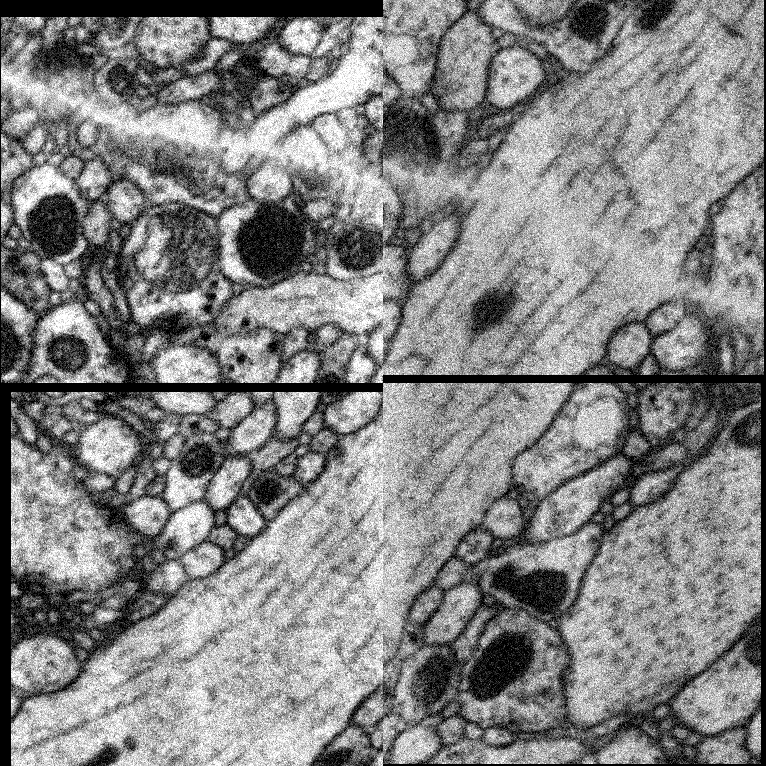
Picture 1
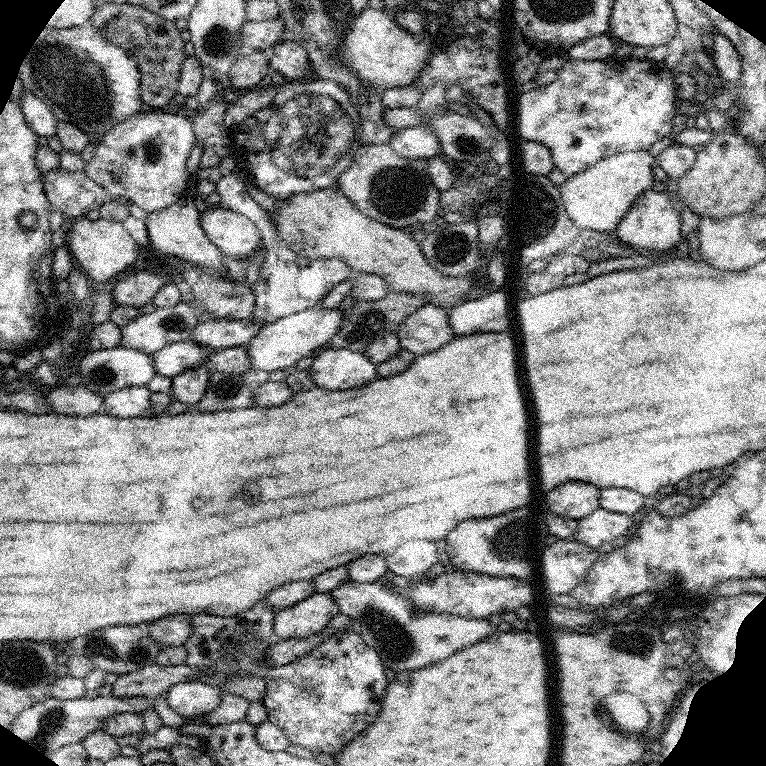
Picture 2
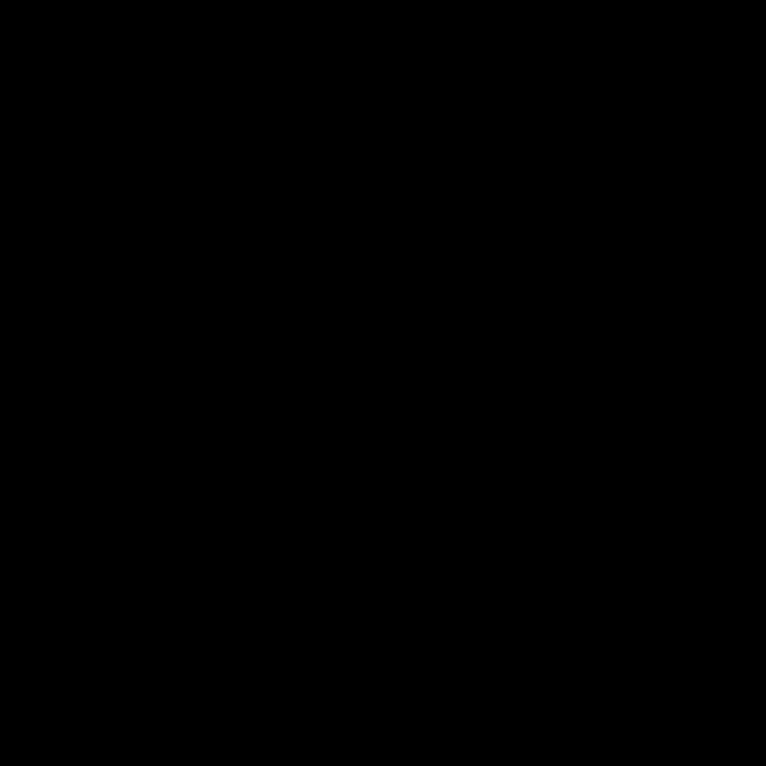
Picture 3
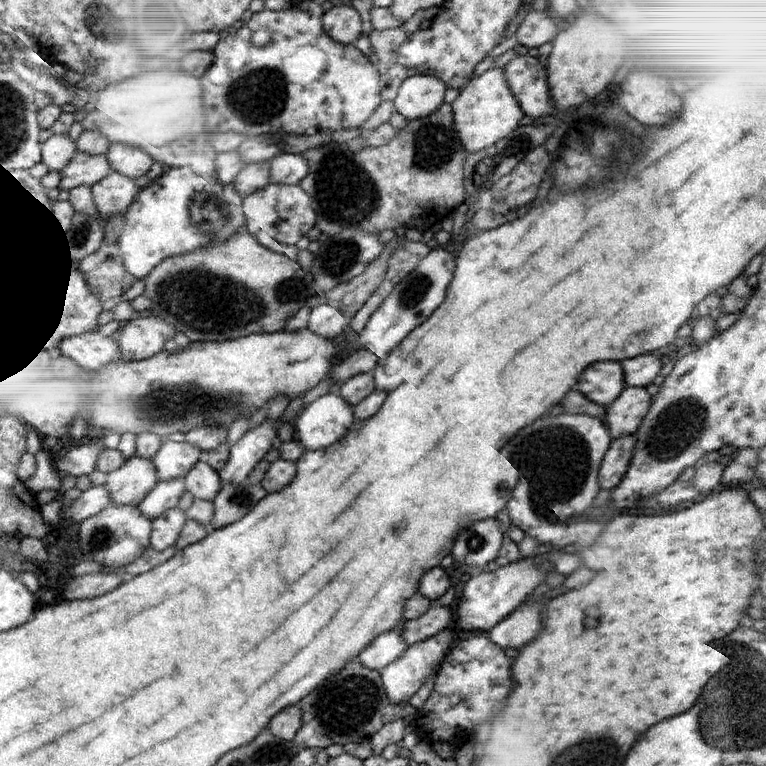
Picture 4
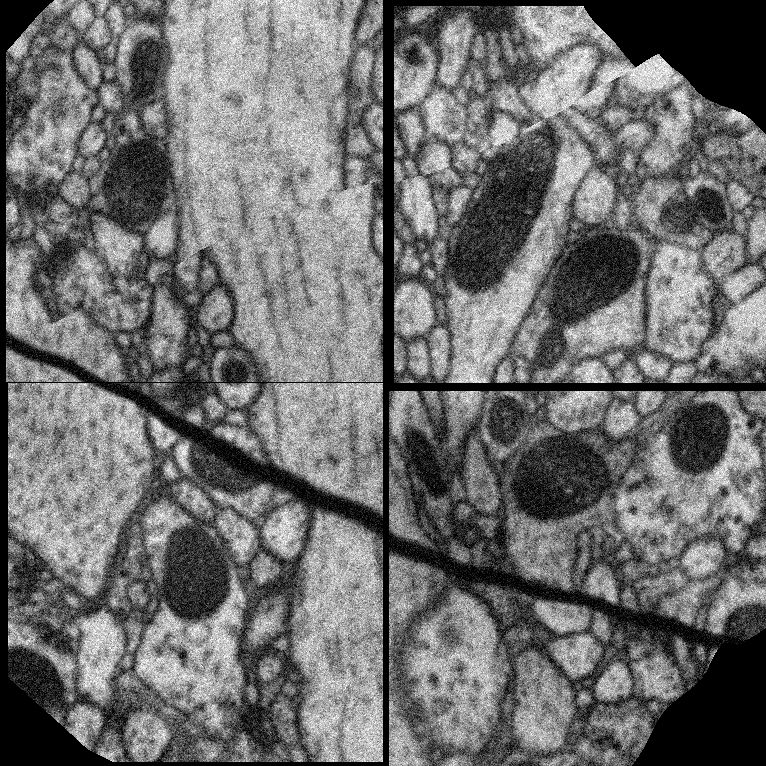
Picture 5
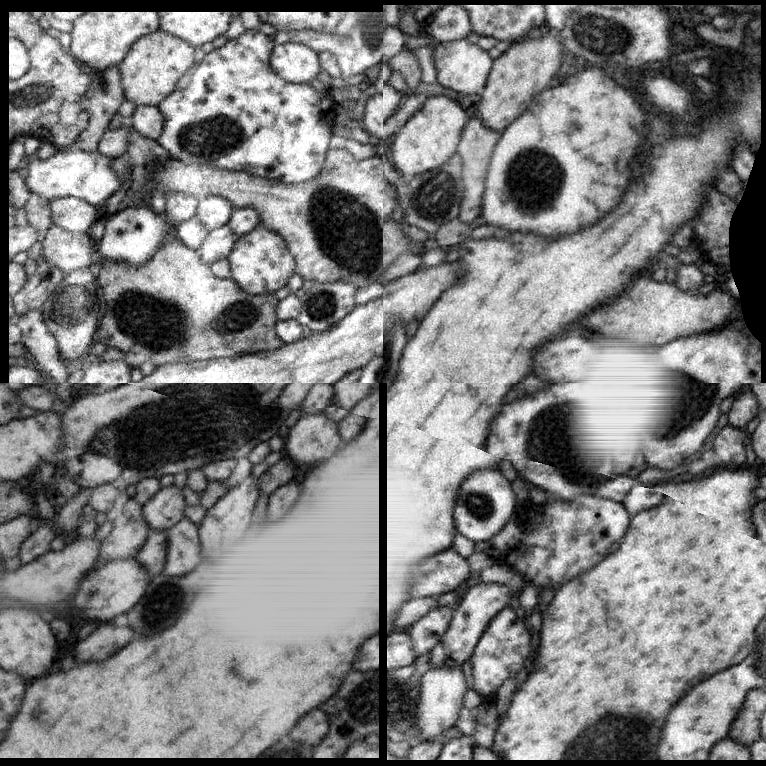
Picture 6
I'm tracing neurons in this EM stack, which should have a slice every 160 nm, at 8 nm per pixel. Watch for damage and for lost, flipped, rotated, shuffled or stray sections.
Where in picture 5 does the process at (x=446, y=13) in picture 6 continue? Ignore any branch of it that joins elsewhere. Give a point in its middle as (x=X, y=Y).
(x=612, y=683)

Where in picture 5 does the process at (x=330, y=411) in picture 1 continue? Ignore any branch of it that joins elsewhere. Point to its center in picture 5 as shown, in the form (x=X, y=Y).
(x=410, y=313)

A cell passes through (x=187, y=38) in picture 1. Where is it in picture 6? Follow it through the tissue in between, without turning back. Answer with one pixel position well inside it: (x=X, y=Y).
(x=155, y=63)

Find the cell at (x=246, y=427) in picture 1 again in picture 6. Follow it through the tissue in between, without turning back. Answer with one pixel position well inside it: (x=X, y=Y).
(x=163, y=512)

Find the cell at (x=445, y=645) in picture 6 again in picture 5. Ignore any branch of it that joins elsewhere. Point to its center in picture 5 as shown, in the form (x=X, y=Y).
(x=166, y=343)

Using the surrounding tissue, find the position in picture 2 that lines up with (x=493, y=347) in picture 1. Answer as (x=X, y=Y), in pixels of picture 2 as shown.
(x=508, y=419)

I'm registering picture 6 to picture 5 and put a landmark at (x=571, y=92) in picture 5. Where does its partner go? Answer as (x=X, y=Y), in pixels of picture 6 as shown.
(x=32, y=438)

